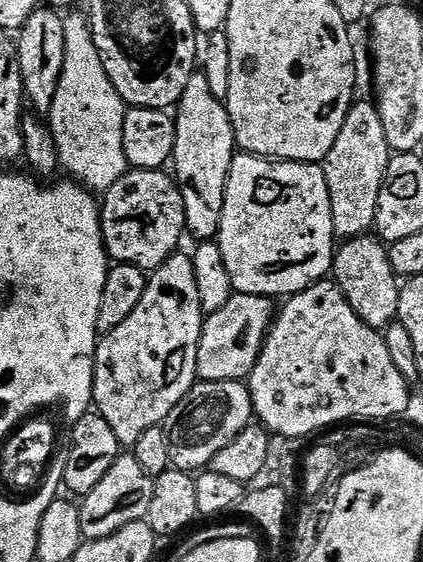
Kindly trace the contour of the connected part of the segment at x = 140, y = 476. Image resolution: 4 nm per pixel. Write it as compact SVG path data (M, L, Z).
M122 454L106 470L106 475L90 494L86 494L78 504L82 534L88 542L107 540L123 528L132 528L143 521L150 510L150 498L154 498L153 477L146 474L144 467L136 461L135 455Z

